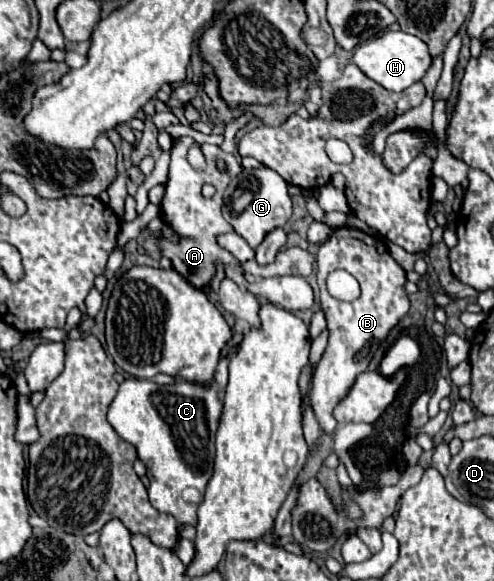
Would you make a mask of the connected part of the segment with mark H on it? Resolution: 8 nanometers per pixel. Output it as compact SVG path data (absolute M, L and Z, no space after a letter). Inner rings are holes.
M398 30L398 32L386 32L380 38L360 44L352 56L352 64L356 64L368 78L378 82L386 90L402 92L408 86L412 86L414 82L422 80L422 76L426 74L426 70L432 64L432 58L430 58L428 46L420 38Z

